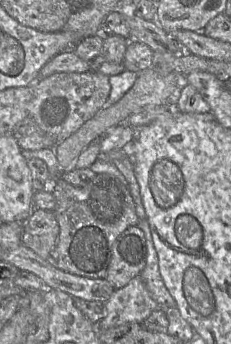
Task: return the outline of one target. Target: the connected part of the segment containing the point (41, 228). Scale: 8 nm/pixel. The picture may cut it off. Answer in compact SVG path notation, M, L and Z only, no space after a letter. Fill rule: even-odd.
M34 209L24 221L21 243L47 260L56 247L59 231L58 222L52 211Z

